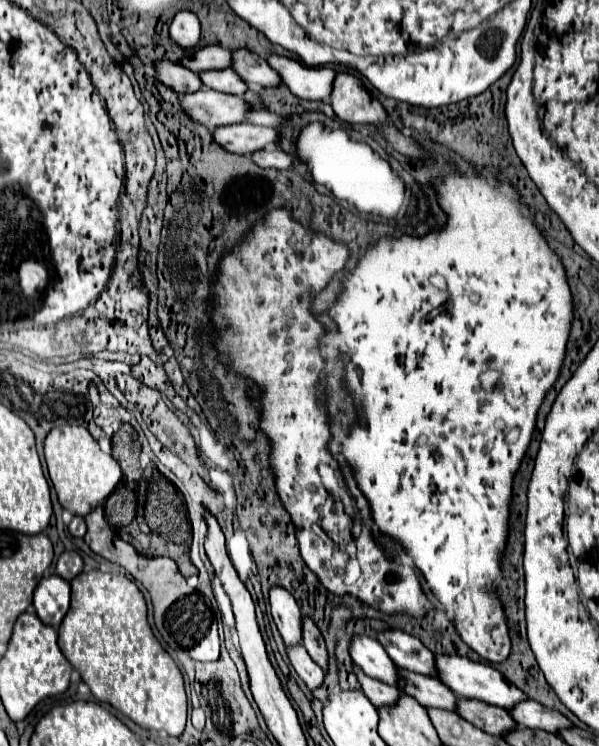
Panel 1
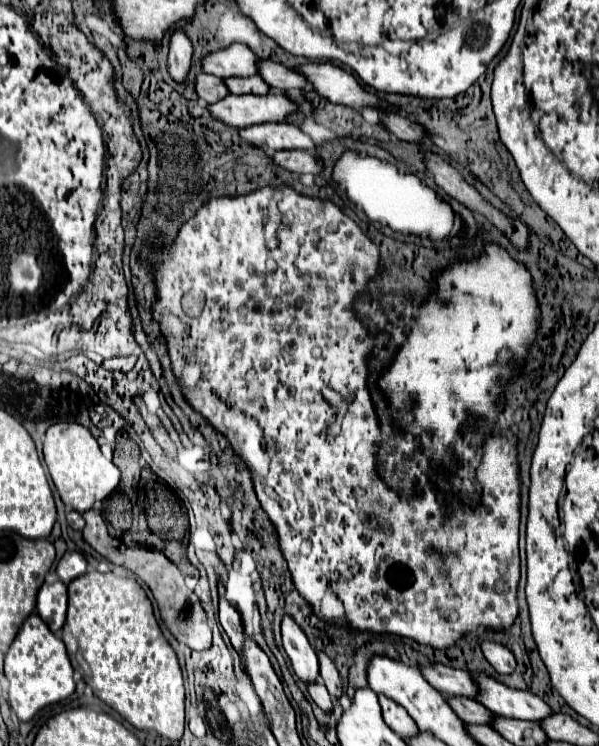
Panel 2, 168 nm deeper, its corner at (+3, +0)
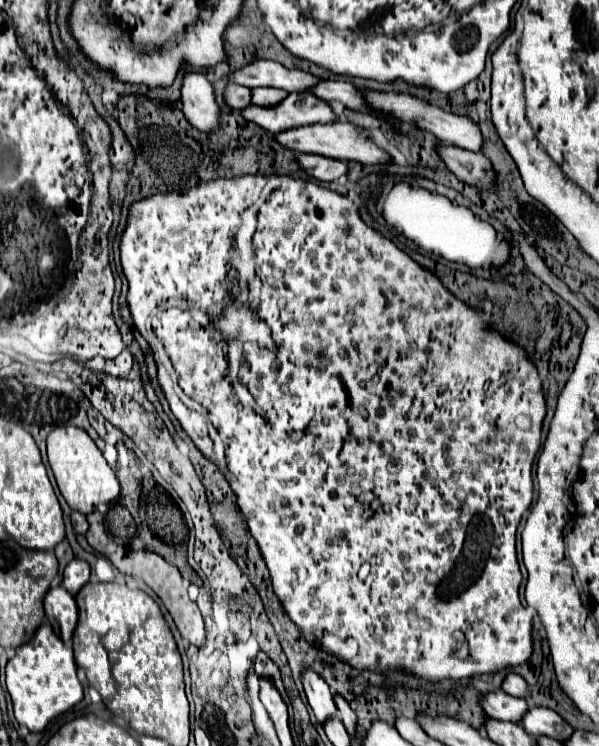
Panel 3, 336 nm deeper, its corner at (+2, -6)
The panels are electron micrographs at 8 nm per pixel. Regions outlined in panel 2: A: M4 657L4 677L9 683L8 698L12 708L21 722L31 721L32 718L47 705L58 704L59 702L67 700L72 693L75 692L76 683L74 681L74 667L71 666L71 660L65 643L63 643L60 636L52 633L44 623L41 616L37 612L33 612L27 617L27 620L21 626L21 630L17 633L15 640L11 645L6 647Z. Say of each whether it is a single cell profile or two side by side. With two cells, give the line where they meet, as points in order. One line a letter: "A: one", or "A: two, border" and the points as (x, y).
A: one

